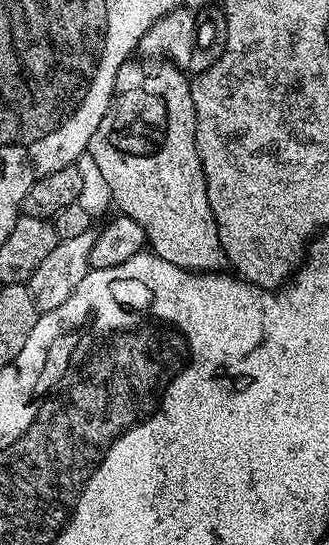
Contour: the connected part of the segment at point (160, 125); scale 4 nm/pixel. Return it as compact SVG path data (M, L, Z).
M127 60L120 68L120 72L114 81L114 97L110 100L110 111L100 120L96 132L92 132L89 153L104 176L105 183L111 189L111 203L121 213L127 214L140 228L144 228L144 236L147 238L149 249L170 264L176 264L176 268L184 268L195 272L218 272L227 265L226 253L220 244L220 232L216 232L216 220L212 216L212 204L208 200L208 188L204 180L204 172L200 164L200 156L196 148L196 136L194 135L194 105L192 104L192 92L190 91L191 79L179 67L173 64L158 64L155 70L145 70L135 60Z

